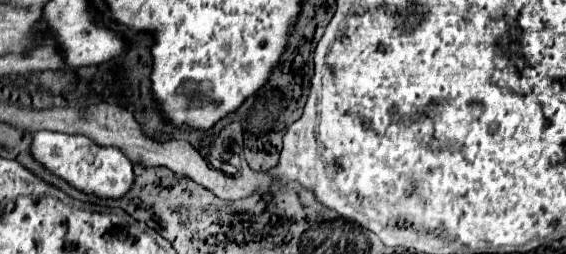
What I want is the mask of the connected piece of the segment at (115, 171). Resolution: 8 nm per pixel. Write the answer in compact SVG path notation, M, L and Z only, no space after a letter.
M39 131L33 135L31 153L39 163L43 163L51 173L67 179L73 187L95 193L99 197L123 197L133 185L133 165L131 161L115 147L101 147L83 135L67 135L53 131Z

